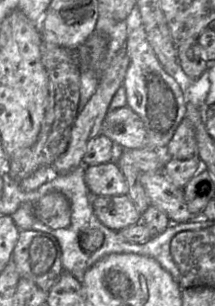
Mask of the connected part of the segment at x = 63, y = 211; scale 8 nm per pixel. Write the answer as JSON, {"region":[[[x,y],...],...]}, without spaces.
{"region":[[[50,192],[35,204],[35,216],[52,229],[67,228],[71,223],[71,207],[60,192]]]}

